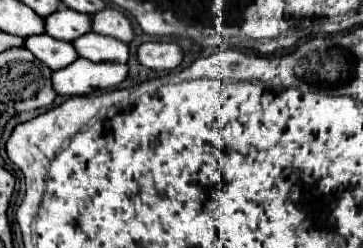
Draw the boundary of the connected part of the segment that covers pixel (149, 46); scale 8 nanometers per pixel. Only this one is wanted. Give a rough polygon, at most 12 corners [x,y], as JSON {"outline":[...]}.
{"outline":[[170,41],[138,47],[138,63],[154,71],[180,65],[182,51]]}

